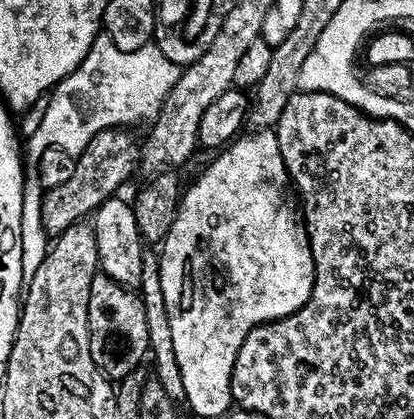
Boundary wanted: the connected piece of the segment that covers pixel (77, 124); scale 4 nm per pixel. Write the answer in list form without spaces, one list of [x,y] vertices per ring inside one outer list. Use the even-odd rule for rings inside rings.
[[[106,32],[100,33],[90,52],[72,74],[65,76],[50,91],[46,99],[47,107],[35,126],[35,131],[24,143],[21,157],[23,159],[23,186],[21,200],[21,240],[22,276],[30,281],[37,268],[44,262],[49,249],[49,236],[41,224],[41,200],[44,188],[37,174],[37,160],[45,148],[65,148],[65,152],[78,156],[85,152],[89,140],[102,130],[134,127],[134,122],[146,123],[154,119],[163,106],[165,96],[177,84],[181,67],[173,64],[157,44],[148,44],[137,48],[137,52],[121,52],[113,44]]]

